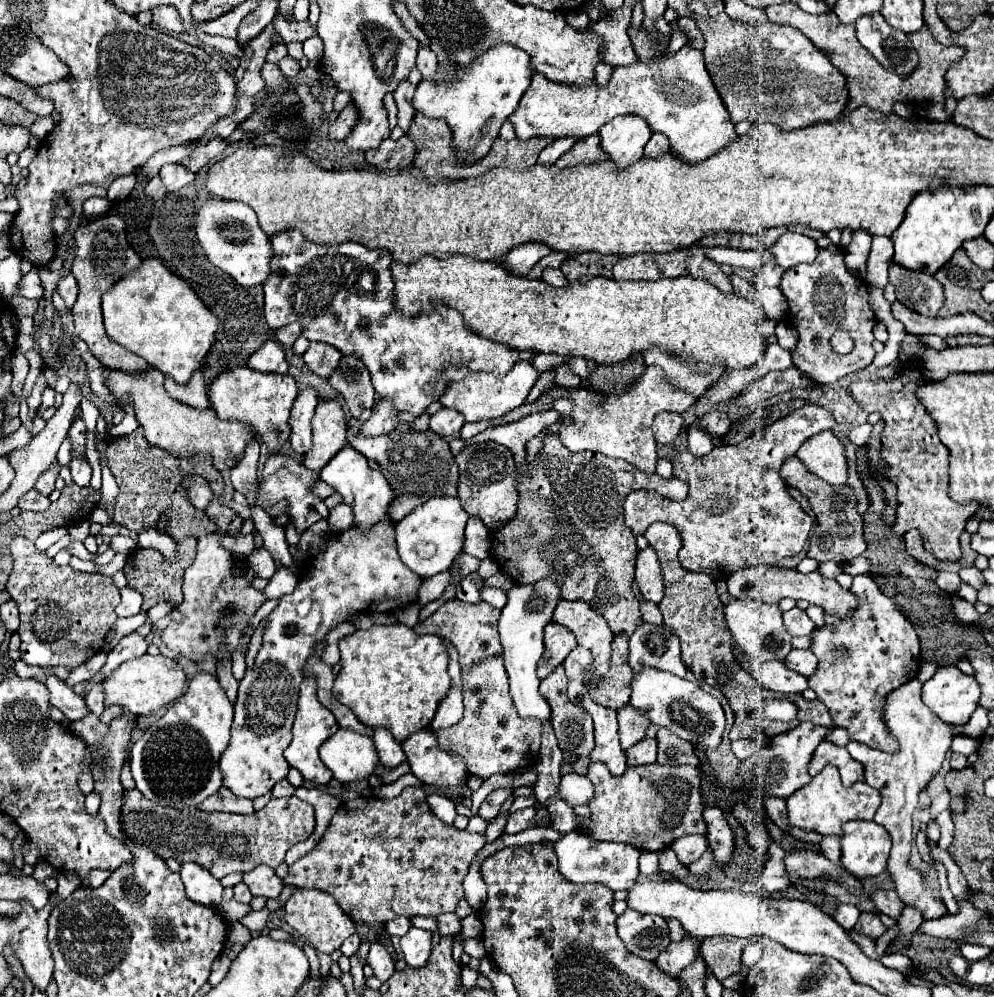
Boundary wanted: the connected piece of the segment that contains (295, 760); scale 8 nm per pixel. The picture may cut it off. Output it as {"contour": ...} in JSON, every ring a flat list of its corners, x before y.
{"contour":[[306,677,304,683,300,685,300,699,298,699,298,711,296,711,296,721,294,721,294,739,292,743,284,749,286,761,296,767,304,779,314,781,314,783,328,783,332,779,332,773,326,769,326,765,318,757,318,747,332,737,338,731,338,721,336,717,318,701,316,697,316,679]]}

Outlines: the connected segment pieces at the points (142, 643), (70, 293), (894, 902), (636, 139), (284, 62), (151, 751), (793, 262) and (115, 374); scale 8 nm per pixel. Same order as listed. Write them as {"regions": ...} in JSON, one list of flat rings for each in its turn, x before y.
{"regions":[[[130,633,126,635,110,653,108,653,108,661,106,665,102,667,102,679,106,679,120,663,124,661,130,661,130,659,136,659,136,657,142,657,144,653,148,653,148,647,150,647,150,641,148,637,142,637,140,633]],[[68,273,66,277,60,279,60,283,58,283,58,293,60,293,62,299,66,301,66,307,70,309,70,307,74,305,76,297,78,297,78,285,76,285,76,279,74,279,72,273]],[[874,889,870,899,884,915,888,915,892,919,896,919,904,909,904,903,898,899,898,895,894,891,888,891,888,889]],[[614,117,600,131,602,149,620,167,628,167,642,159,644,145,648,143,652,131,642,117]],[[288,55,288,57,284,57,284,59,280,59,280,61,278,61,278,67,280,67,280,71,282,71,288,79,290,79,290,77,296,77,296,75,298,75,298,71,302,69,302,67,300,67,300,63,298,63,296,59,292,59,290,55]],[[198,671,188,679,186,693,132,747,132,777,136,789,162,807,196,807,222,787,218,759,230,745,234,707,214,675]],[[786,231,778,243,770,249,780,267,790,269,800,263,812,263,818,257,818,243,802,233]],[[104,369,104,379,106,379,106,387,118,401,132,405,136,419,140,427,144,429,146,441,150,445,166,449,168,453,176,457,192,457,198,453,208,453,212,459,212,465,218,471,224,471,224,469,232,469,244,457,244,451,252,439,258,441,252,427,238,421,222,421,214,413,214,409,210,407,206,399,206,383,200,369,196,369,196,373,186,385,178,385,174,379,166,377,166,389,164,389,164,375,156,369,148,369,144,371,144,375]]]}

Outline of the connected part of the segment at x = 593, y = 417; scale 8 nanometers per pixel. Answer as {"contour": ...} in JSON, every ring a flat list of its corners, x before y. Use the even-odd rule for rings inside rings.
{"contour":[[648,365,644,369,642,377,636,383,632,383,624,393,620,393,620,395,604,393,600,403,594,399,594,393,588,389,574,389,574,391,566,393,562,387,554,385,548,393,556,395,556,397,566,395,576,405,572,417,566,417,566,415,560,417,560,423,564,421,564,425,560,427,558,435,568,449,600,451,608,457,624,459,644,473,654,473,654,467,656,467,656,441,650,431,654,415,662,413,662,411,684,413,698,399,690,391,682,391,682,389,674,387,664,377,664,371,656,365]]}

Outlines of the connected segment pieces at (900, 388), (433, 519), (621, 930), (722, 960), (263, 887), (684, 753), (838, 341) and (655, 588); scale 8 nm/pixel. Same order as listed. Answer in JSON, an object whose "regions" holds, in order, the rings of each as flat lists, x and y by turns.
{"regions":[[[912,359,898,369,894,377,854,381,850,385,850,395,864,411,878,411,886,421,886,429,881,433,882,461,888,465,886,475,898,485,900,503,894,531,904,535,910,529,918,529,930,553,934,553,938,559,958,561,958,537,964,531,966,521,976,513,978,501,960,505,958,501,952,501,948,493,950,453,936,433,932,415,924,411,924,405,920,405,920,399,916,397,916,389,920,389,924,383,928,383,928,379,924,379,924,369,920,361]],[[434,497,424,505,418,505,402,521,396,523,396,543,400,559,422,579,446,571,452,565,456,553,462,551,466,521,468,513,462,509,458,497]],[[626,909,618,921,618,935,628,947,630,953,656,961,656,957,668,947,670,935,666,927,666,919,656,915,642,915,634,909]],[[708,937,702,945,702,957,706,965,714,971,718,981,724,981,730,975,740,971,740,955,752,939,738,939,738,937]],[[260,865,260,867,244,873,242,881,248,885,248,889,254,897,260,895,266,899,278,897,282,893,282,887,284,887,282,879,274,873,274,869,266,867,266,865]],[[660,729,658,735,658,763,660,765,692,765,692,767,700,767,700,761,694,753,694,747,672,735,668,729]],[[836,331,832,337,832,347,836,353,850,353,852,339,842,339,842,331]],[[652,547,638,551,636,557,636,581,644,599,652,603,660,603,664,595,664,579,658,563,658,555]]]}

